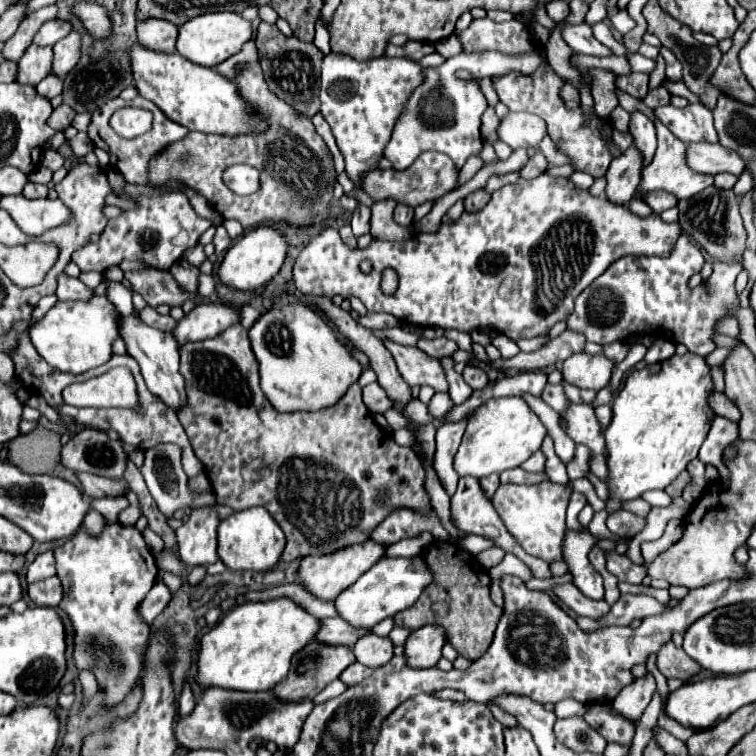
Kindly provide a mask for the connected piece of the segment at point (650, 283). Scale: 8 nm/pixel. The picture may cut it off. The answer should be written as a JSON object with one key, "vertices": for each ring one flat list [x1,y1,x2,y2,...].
{"vertices":[[686,232,682,233,674,246,674,252,668,258,658,258,658,256,626,256,618,258,602,276,598,276,578,298,574,312,568,316,568,328,574,332,580,332,586,336,588,342,600,342,600,344,610,344,616,340,630,340,632,336,640,334,650,334,650,336,662,336,662,338,672,338,672,342,684,344,692,354,698,356,708,356,716,344,714,344,714,334,716,334,716,324,724,318,732,316,734,308,740,308,738,294,734,290,734,280,742,266,738,264,726,264,718,262,712,276,708,278,704,288,692,290,688,286,688,280,700,272,702,268,702,252,692,244,690,236]]}

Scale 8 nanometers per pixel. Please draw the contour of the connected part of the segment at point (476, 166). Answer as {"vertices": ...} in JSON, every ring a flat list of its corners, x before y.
{"vertices":[[471,156,464,166,460,169,460,176,459,176,459,184,461,187,466,182,468,182,484,165,484,162,480,157]]}

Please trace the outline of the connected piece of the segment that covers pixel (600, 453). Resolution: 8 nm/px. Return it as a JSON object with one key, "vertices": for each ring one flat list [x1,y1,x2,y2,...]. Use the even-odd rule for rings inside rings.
{"vertices":[[570,404,566,414,560,414,560,420,566,422,564,432,576,442,586,444,592,450,590,472,606,484,606,460,604,460,604,436,596,420,594,408,584,404]]}

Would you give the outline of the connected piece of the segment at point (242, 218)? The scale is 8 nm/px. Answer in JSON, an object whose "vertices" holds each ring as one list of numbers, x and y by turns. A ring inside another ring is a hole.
{"vertices":[[254,40,246,42,242,50,230,56,218,66,218,70,238,84,240,94,258,106,262,114,270,118,270,128,262,134,246,134,242,138,228,138,216,134,188,132,180,142,174,142,164,154,178,158,180,164,172,168,170,178,178,178,206,196,210,206,224,220,238,220,244,228,256,228,260,224,290,222,296,226,308,226,324,222,330,212,332,184,336,180,332,154,324,140,316,134,312,122,298,116,294,108,276,98,262,76,258,64,258,52],[234,164,248,164,260,172,260,190,252,196,236,196,222,182,222,172]]}

